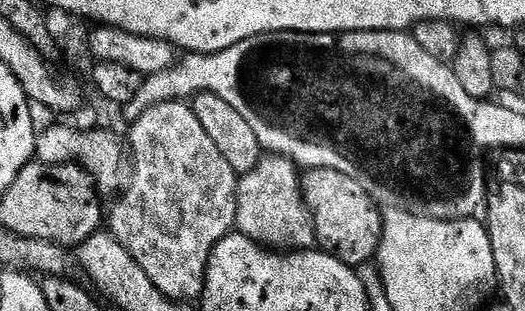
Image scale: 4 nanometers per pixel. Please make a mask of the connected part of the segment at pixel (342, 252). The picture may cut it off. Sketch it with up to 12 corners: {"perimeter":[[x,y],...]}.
{"perimeter":[[341,170],[302,177],[318,243],[341,262],[379,255],[383,212]]}

